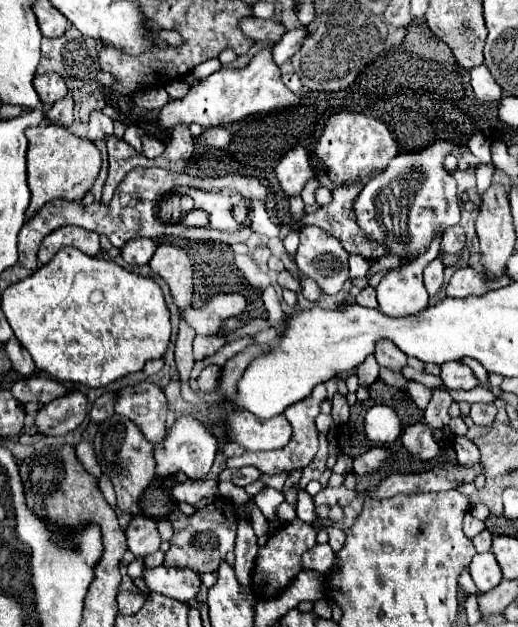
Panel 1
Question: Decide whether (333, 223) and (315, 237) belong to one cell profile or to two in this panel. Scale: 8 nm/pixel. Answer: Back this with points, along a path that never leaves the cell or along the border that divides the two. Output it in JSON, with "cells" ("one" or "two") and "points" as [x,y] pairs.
{"cells":"two","points":[[303,226],[315,225],[316,227],[321,227],[332,237],[339,239],[342,247],[349,254]]}

